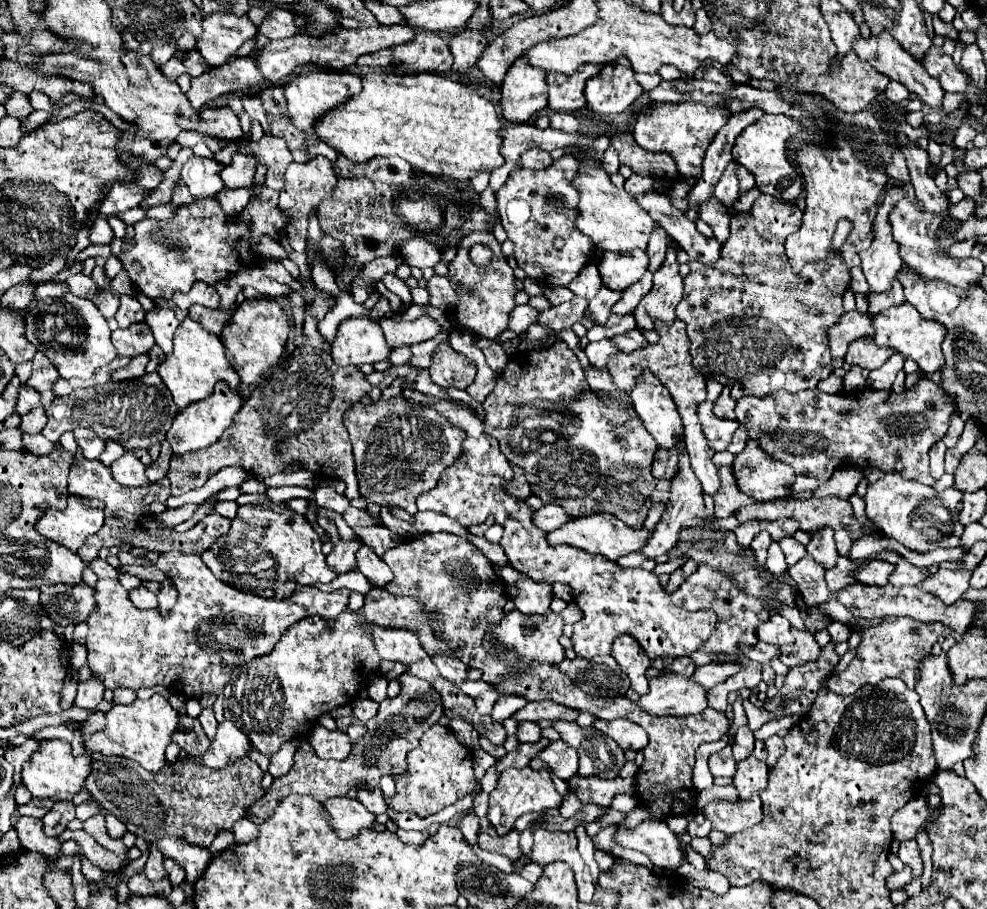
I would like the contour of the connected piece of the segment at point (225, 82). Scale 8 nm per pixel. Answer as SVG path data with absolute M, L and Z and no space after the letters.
M252 55L240 57L232 63L224 63L224 67L214 67L200 77L192 77L190 89L186 93L188 101L194 109L200 109L208 101L228 95L234 91L258 91L262 87L264 79L260 71L254 67Z

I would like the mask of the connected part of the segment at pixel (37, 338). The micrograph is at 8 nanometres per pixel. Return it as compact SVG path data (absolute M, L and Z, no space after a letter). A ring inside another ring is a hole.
M66 293L52 301L50 299L38 301L26 313L24 319L28 341L46 353L46 357L58 367L58 373L64 379L72 377L92 379L98 367L108 365L116 357L116 349L110 341L108 321L102 317L98 307L86 297Z

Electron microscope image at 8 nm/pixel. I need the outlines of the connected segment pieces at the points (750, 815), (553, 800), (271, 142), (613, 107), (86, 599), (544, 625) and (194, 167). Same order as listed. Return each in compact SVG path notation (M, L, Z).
M754 795L752 803L738 805L730 801L714 801L710 807L706 807L704 817L714 823L714 827L720 827L718 831L726 835L734 835L738 831L744 831L752 825L756 825L762 819L762 803L760 797Z
M530 767L506 769L506 771L500 773L496 789L490 793L488 821L498 831L498 835L506 835L520 815L530 813L530 811L554 809L554 807L560 807L560 803L562 803L562 797L556 791L556 787L550 779L550 773L546 769L540 769L540 771L534 771Z
M262 135L262 139L258 139L258 141L248 139L248 141L240 143L238 151L254 153L260 159L260 163L264 163L268 167L266 185L276 189L276 191L282 189L282 185L284 185L284 171L286 171L288 163L292 163L292 153L288 151L284 139Z
M620 59L620 63L608 63L596 77L588 79L588 109L598 115L622 113L642 95L642 91L632 67L628 67L628 59Z
M78 583L76 587L68 585L52 585L40 589L40 603L54 623L66 627L86 621L88 615L96 609L94 589L86 583Z
M514 609L492 631L496 633L496 639L502 645L512 647L518 657L536 659L552 665L558 665L564 661L564 647L558 641L562 637L562 615L554 611L548 611L548 615L520 615L520 611Z
M192 157L182 167L182 179L186 181L190 193L198 199L212 197L220 189L224 189L224 181L220 179L222 163L204 157Z

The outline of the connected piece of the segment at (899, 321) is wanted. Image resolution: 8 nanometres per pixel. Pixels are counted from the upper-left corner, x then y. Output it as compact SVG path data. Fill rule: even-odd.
M904 303L900 307L890 307L888 311L878 313L876 317L872 317L872 323L874 323L874 329L876 329L876 335L874 335L876 345L892 347L900 355L914 359L922 373L934 373L934 371L942 369L944 355L942 355L940 343L946 337L946 327L942 323L922 319L920 313L916 309L912 309L908 303Z

